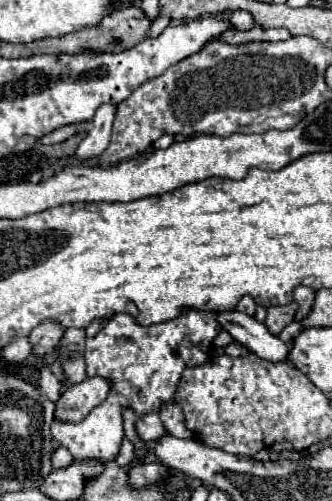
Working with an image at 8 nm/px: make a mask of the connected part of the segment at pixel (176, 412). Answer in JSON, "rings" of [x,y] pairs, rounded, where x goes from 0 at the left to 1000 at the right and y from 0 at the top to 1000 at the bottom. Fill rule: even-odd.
{"rings":[[[491,804],[473,824],[479,824],[503,864],[515,864],[527,872],[545,872],[545,876],[575,876],[575,864],[563,864],[563,856],[551,848],[551,820],[539,816],[539,808]]]}

